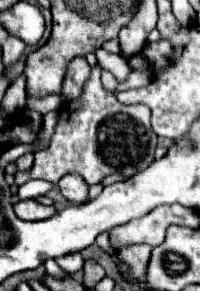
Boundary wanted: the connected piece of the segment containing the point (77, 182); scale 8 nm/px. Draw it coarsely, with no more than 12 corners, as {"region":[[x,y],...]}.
{"region":[[77,174],[63,176],[57,186],[75,204],[85,204],[89,184]]}

